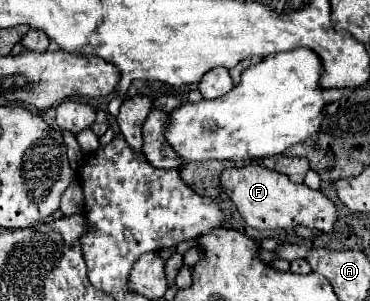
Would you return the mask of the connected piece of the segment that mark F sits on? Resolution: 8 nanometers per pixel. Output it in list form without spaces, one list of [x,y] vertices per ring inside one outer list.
[[[263,165],[229,167],[221,173],[221,189],[231,197],[239,215],[255,229],[293,229],[295,225],[305,225],[319,231],[331,231],[337,219],[335,205],[321,193],[305,183],[293,183],[277,171],[269,171]]]

